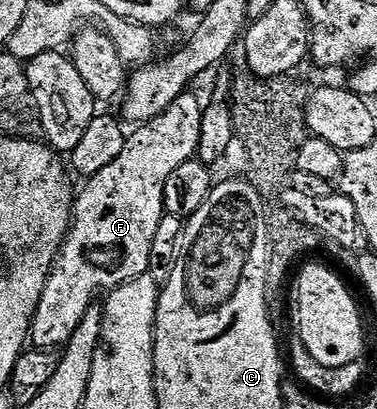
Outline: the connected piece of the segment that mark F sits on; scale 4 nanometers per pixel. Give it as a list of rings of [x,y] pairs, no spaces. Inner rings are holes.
[[[193,92],[182,94],[160,116],[133,129],[136,131],[129,133],[120,155],[84,182],[83,190],[75,197],[70,231],[58,251],[34,314],[30,340],[35,347],[63,347],[74,334],[85,312],[93,307],[94,294],[109,292],[149,273],[154,237],[166,215],[163,208],[164,186],[180,164],[197,155],[200,128],[203,127],[203,109],[203,103]]]

